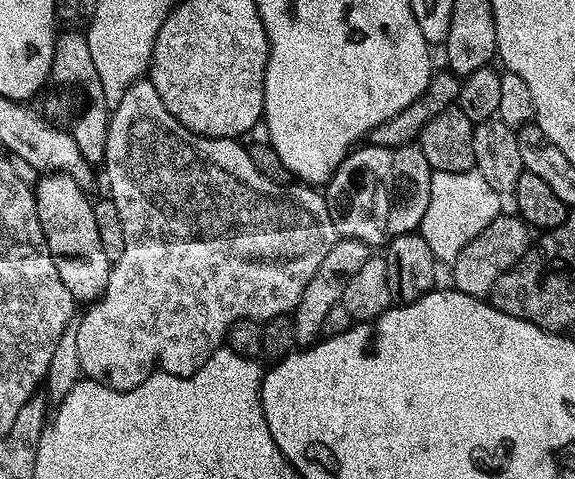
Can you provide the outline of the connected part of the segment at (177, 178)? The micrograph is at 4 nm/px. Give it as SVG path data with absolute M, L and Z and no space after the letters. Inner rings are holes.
M141 80L134 83L134 85L126 92L126 96L122 96L122 104L118 104L111 111L108 120L106 156L102 163L102 169L104 169L105 176L108 177L108 186L112 189L112 191L110 191L111 200L115 203L118 208L118 212L122 216L124 250L112 263L110 280L106 284L104 293L101 294L95 302L91 303L87 309L85 309L88 311L86 311L84 315L82 315L83 313L79 315L78 321L74 326L76 335L78 336L78 364L80 365L80 373L85 379L100 382L102 385L110 386L114 390L129 390L138 384L142 384L142 380L146 380L151 374L155 374L157 372L161 374L173 374L174 376L187 376L188 374L194 373L198 368L202 368L202 364L206 364L208 357L225 345L228 330L238 320L242 320L243 318L259 318L261 320L267 320L269 318L276 318L280 314L291 315L293 311L295 311L296 306L302 300L302 292L306 292L306 284L310 284L311 278L314 277L314 272L318 272L318 267L321 266L322 260L326 260L326 256L330 252L330 248L334 248L334 244L338 237L338 222L334 217L334 210L330 205L329 199L325 197L323 193L320 195L319 192L316 191L319 189L313 188L308 184L296 184L300 186L279 186L279 184L276 183L277 179L275 177L265 174L264 171L256 165L256 159L253 158L249 148L247 150L246 147L239 146L240 144L241 143L239 141L231 138L208 138L204 134L196 134L195 131L188 126L183 126L183 124L176 119L175 115L168 110L166 104L162 100L162 96L156 90L155 83L151 80Z

